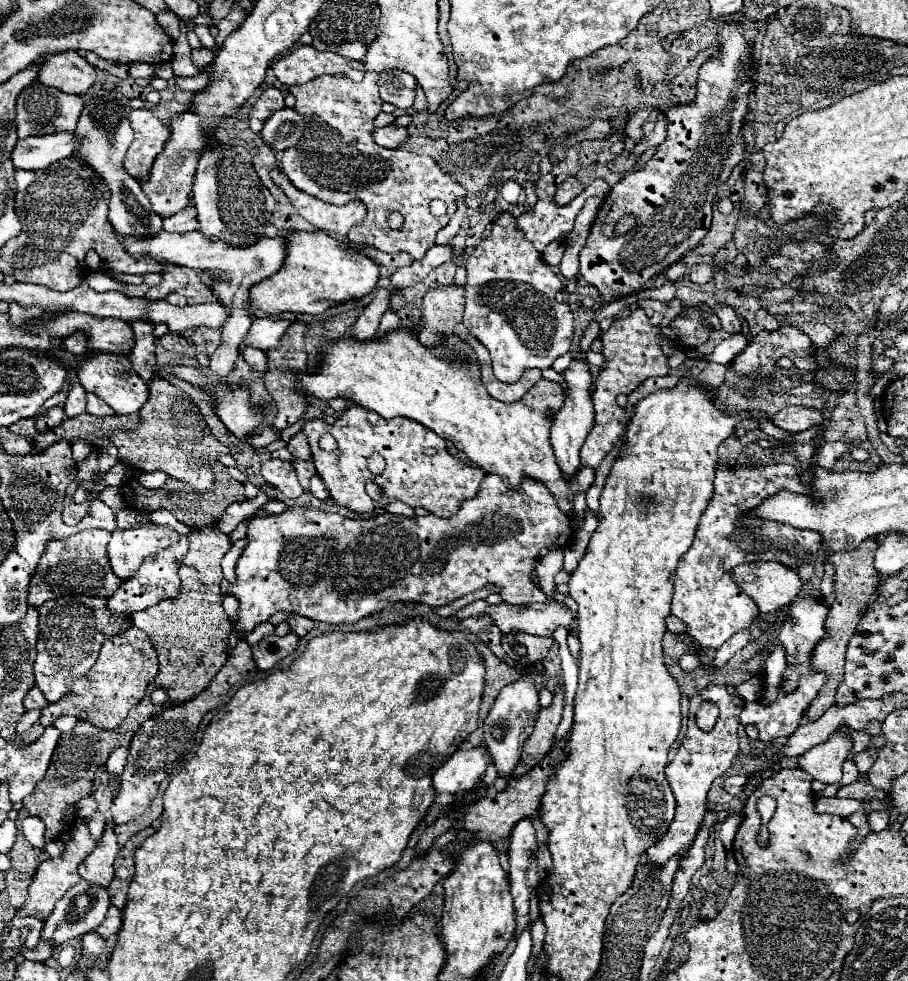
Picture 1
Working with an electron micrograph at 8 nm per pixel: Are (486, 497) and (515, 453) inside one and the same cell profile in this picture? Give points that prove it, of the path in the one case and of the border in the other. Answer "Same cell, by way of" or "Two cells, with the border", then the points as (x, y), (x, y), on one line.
Two cells, with the border (486, 473), (499, 476), (509, 488), (518, 488), (526, 477), (534, 478), (545, 484), (554, 495)

